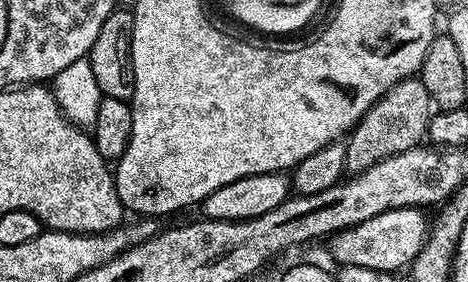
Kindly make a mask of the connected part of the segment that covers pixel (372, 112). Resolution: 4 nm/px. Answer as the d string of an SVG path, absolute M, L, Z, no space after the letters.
M420 78L396 82L396 86L392 86L392 90L388 90L368 109L362 115L360 123L349 133L348 139L345 141L347 169L351 173L357 174L384 158L392 158L404 150L419 147L427 139L426 127L430 125L431 115L432 101L424 82Z

